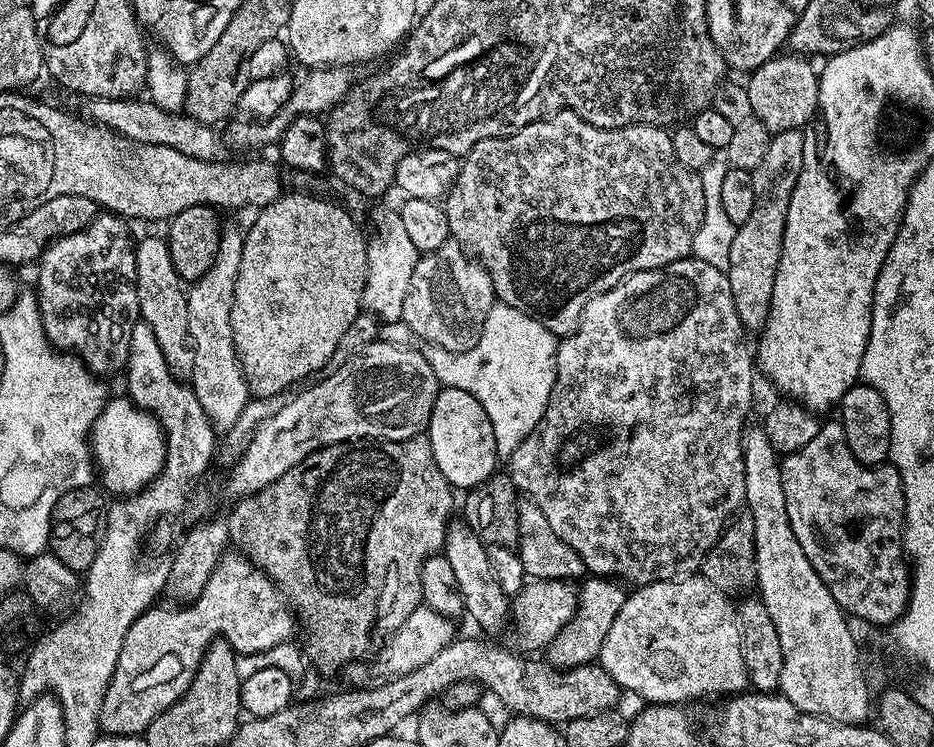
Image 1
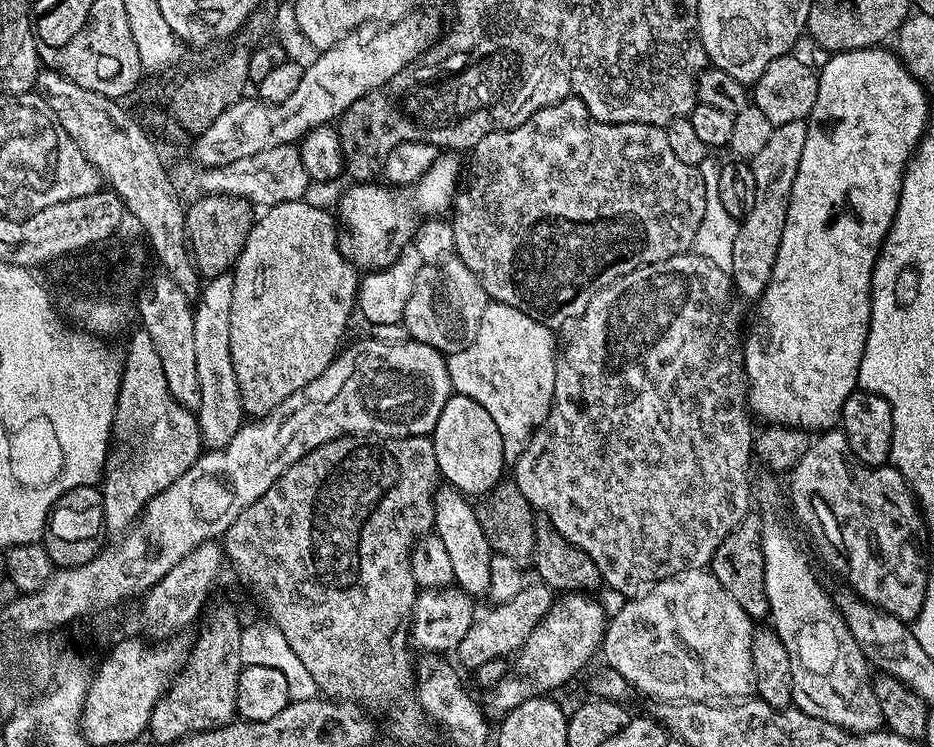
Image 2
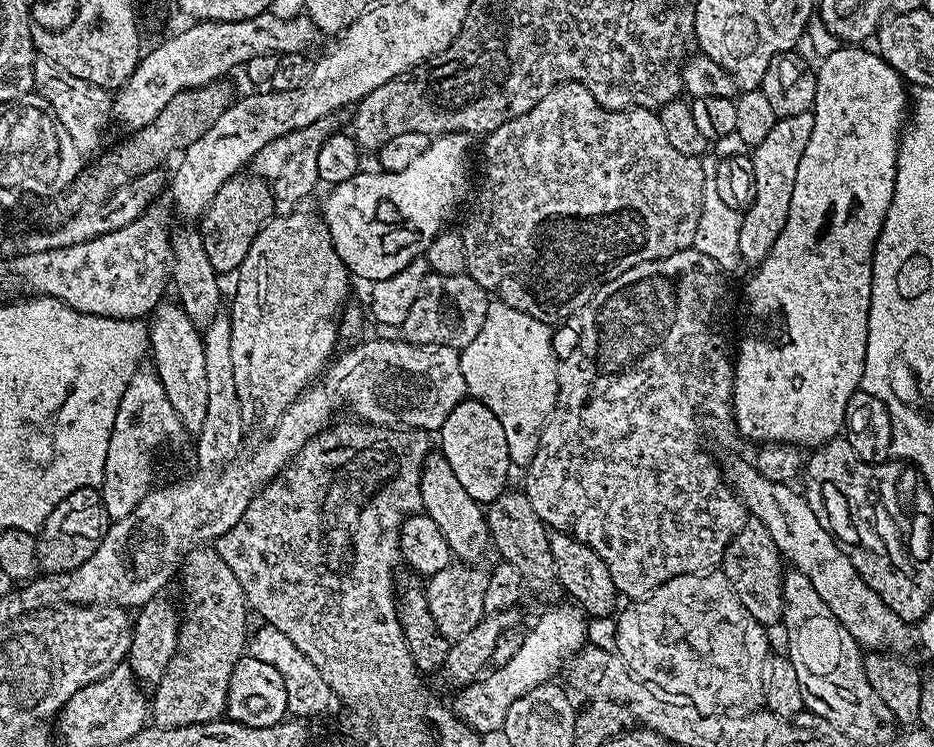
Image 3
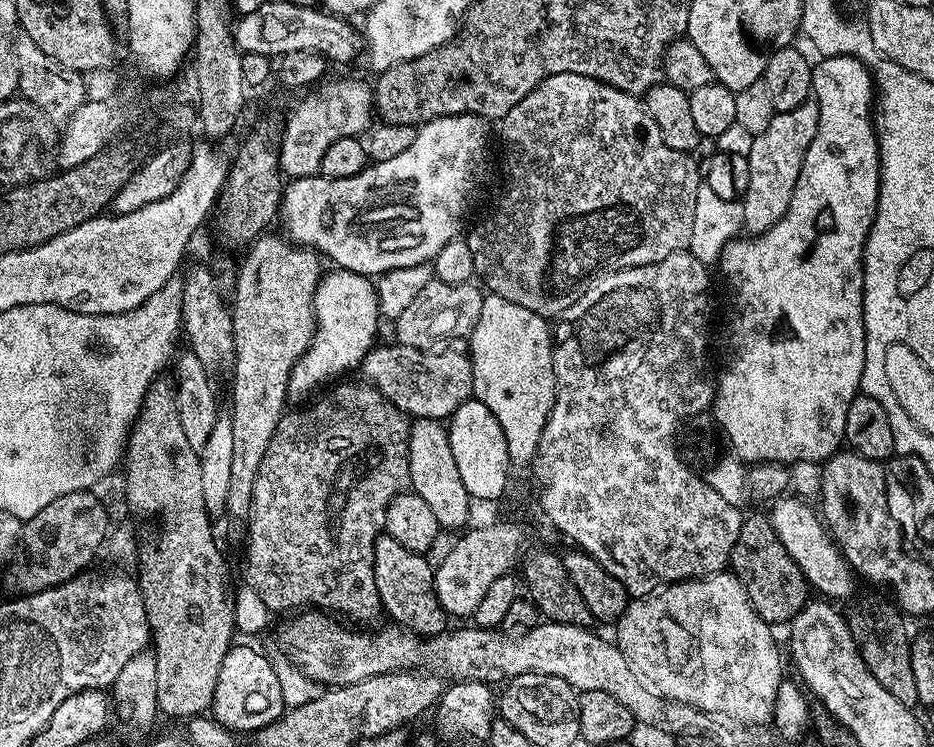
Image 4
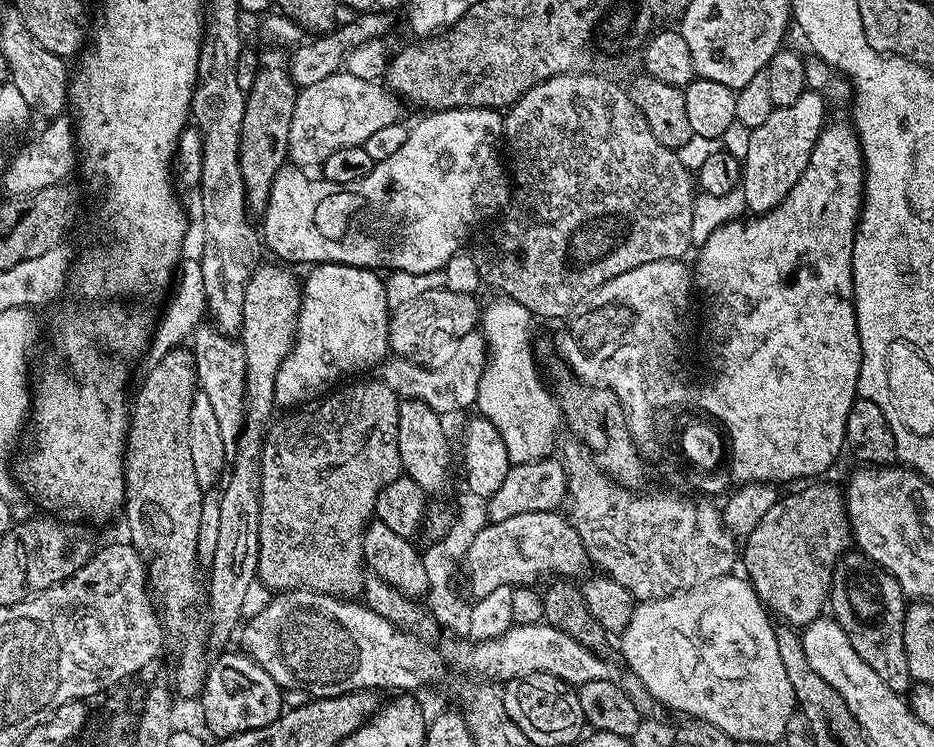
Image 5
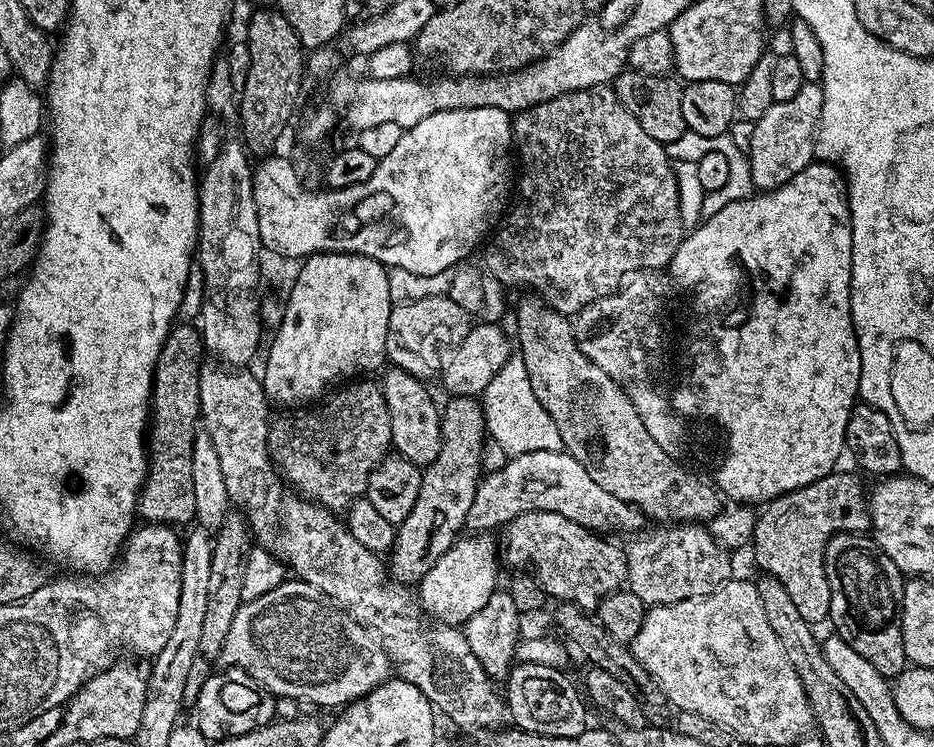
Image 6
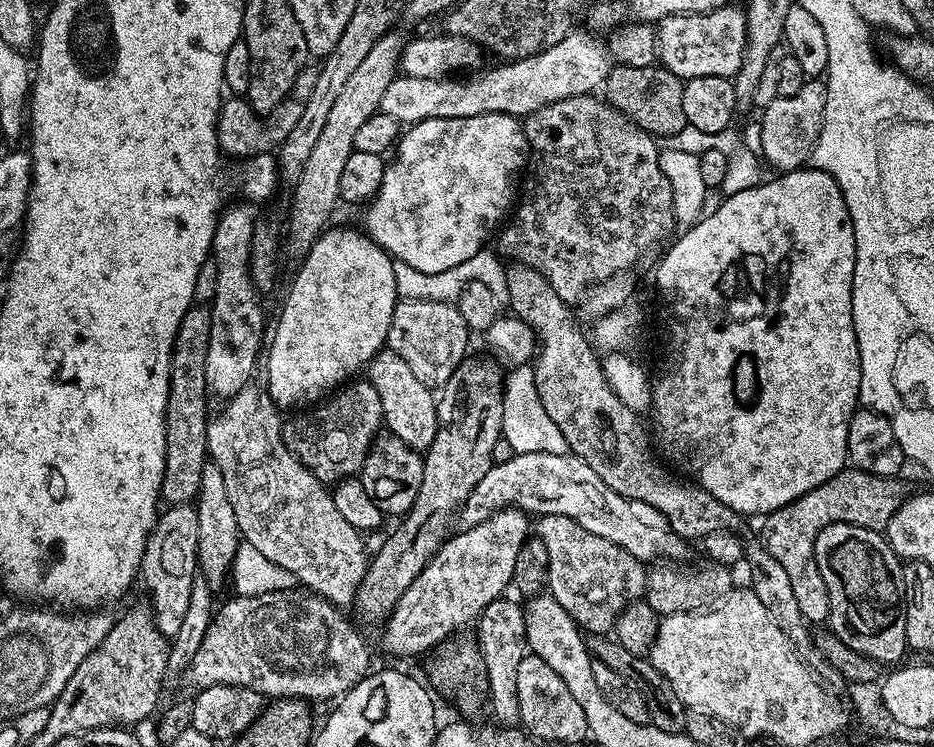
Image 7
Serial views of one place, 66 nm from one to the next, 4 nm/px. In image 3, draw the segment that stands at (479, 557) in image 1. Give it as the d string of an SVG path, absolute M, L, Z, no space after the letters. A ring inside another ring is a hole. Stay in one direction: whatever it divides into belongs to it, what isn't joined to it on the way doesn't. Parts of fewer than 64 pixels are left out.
M440 450L429 451L425 458L420 489L422 490L421 509L427 512L430 518L434 518L438 530L442 530L442 538L446 538L457 561L467 561L469 559L467 556L476 556L484 547L486 549L489 547L490 537L485 509L480 502L468 495L465 487L458 482L457 475Z

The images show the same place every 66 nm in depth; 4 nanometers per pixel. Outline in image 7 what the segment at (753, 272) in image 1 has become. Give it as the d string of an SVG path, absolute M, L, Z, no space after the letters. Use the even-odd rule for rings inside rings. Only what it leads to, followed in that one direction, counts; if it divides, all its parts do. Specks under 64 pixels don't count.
M820 78L805 79L802 90L798 94L777 96L775 100L763 109L764 117L760 120L759 155L763 163L777 168L777 173L795 172L803 169L809 163L812 147L820 133L826 110L827 83Z

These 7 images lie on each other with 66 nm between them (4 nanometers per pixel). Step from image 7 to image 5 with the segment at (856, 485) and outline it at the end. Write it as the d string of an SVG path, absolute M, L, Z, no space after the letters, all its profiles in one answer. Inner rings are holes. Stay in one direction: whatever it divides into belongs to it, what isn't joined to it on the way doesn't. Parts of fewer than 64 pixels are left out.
M812 482L801 492L793 496L781 495L770 511L766 513L762 522L750 530L750 534L742 544L742 569L743 575L758 594L765 608L773 617L779 618L790 626L803 626L819 620L825 615L830 604L830 576L824 572L824 564L812 553L812 547L816 540L840 540L847 537L850 532L848 522L848 505L844 503L844 493L841 485L820 484L824 482Z

